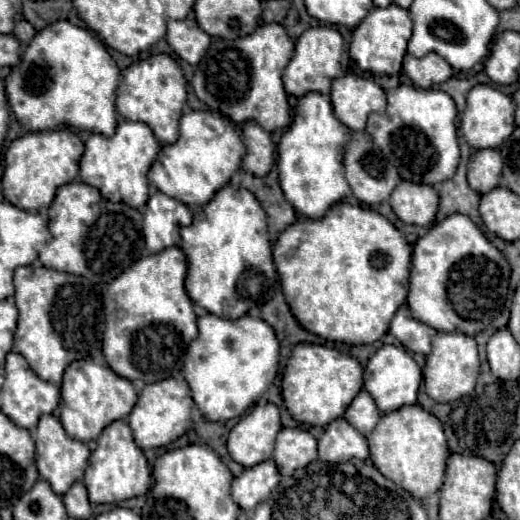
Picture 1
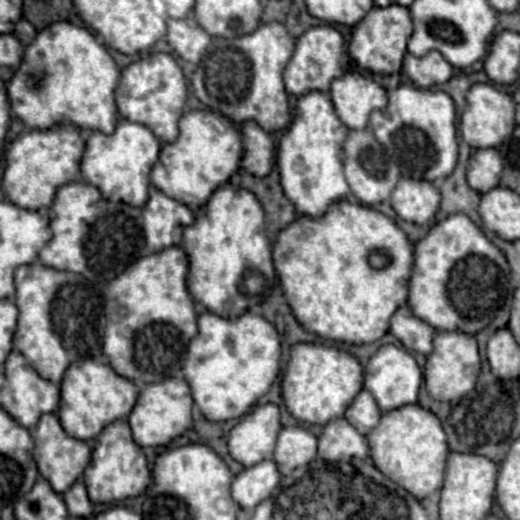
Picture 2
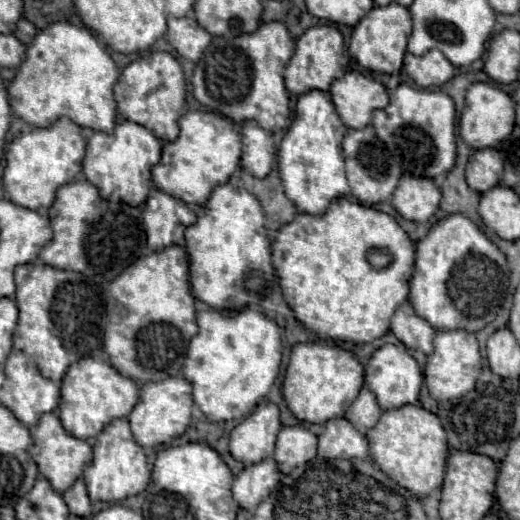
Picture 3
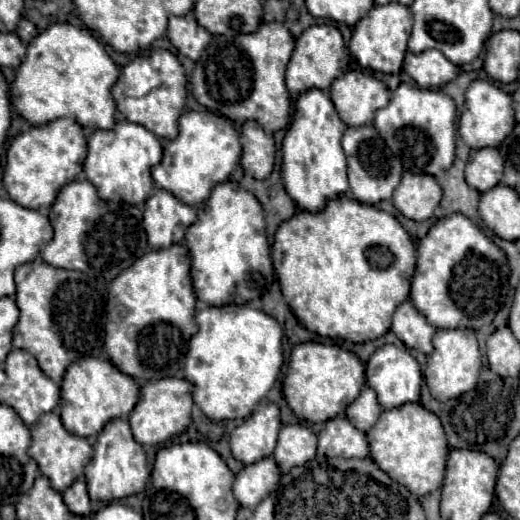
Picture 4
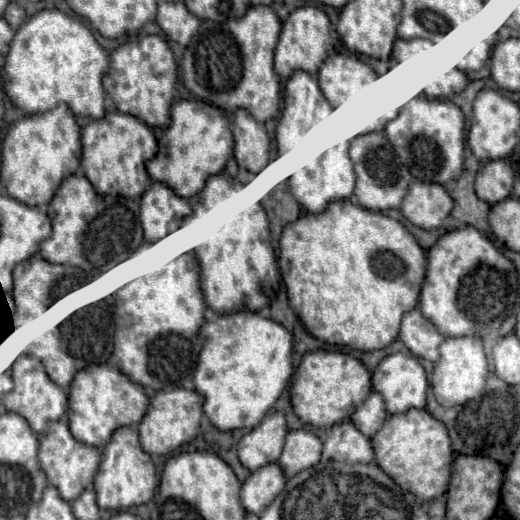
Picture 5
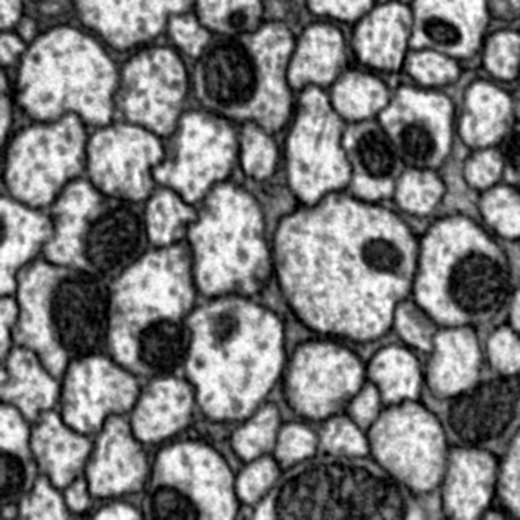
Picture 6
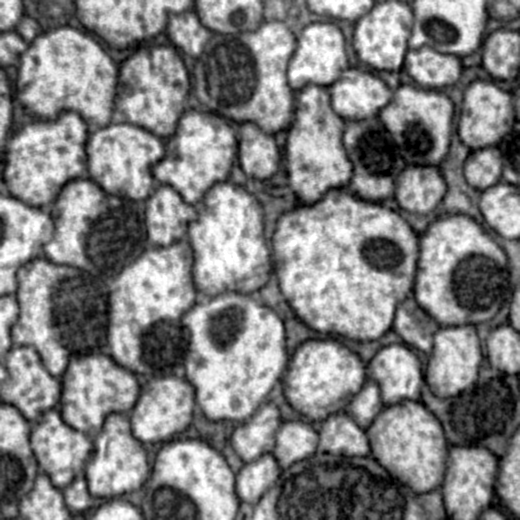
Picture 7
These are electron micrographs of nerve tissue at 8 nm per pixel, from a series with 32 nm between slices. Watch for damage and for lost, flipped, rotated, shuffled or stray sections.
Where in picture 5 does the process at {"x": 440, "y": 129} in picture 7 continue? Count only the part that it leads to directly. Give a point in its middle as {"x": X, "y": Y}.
{"x": 428, "y": 134}

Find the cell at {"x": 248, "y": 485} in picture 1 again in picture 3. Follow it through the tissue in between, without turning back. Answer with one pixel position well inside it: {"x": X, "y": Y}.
{"x": 250, "y": 488}

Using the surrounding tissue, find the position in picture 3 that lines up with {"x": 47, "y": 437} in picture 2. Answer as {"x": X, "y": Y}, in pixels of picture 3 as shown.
{"x": 47, "y": 437}

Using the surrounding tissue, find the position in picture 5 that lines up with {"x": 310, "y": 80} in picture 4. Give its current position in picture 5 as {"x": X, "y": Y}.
{"x": 297, "y": 64}

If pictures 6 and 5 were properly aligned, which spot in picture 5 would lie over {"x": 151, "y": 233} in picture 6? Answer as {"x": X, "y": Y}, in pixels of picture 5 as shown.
{"x": 146, "y": 227}

